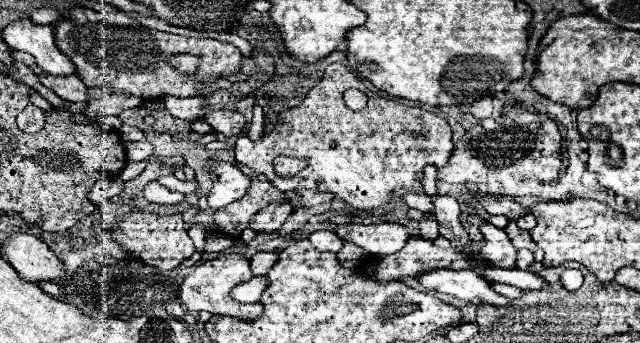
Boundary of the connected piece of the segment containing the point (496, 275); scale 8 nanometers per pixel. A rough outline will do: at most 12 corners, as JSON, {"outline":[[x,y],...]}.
{"outline":[[486,267],[490,283],[510,283],[522,289],[546,289],[544,277],[520,271]]}

